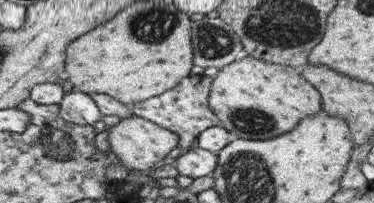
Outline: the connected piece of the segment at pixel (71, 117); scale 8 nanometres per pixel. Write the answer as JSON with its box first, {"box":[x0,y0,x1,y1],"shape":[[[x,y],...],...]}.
{"box":[57,91,101,125],"shape":[[[79,91],[64,93],[57,105],[59,116],[73,124],[92,125],[101,117],[97,105],[91,101],[91,97],[87,93]]]}

